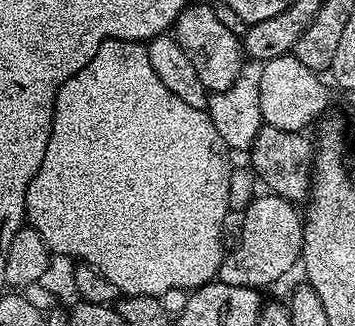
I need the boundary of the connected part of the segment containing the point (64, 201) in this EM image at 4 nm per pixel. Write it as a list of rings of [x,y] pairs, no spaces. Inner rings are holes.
[[[106,39],[97,49],[95,56],[72,79],[65,81],[65,85],[61,85],[61,89],[57,93],[49,149],[45,149],[45,161],[41,161],[41,169],[37,169],[33,181],[29,181],[25,219],[31,228],[39,234],[41,241],[45,241],[48,251],[56,256],[68,255],[71,261],[87,263],[103,274],[124,296],[154,295],[163,297],[163,289],[171,291],[171,285],[183,285],[183,283],[191,283],[191,281],[187,281],[187,279],[181,281],[181,277],[177,277],[177,275],[189,275],[189,271],[177,269],[183,265],[181,261],[189,261],[187,259],[189,251],[185,251],[183,257],[179,255],[179,259],[175,253],[167,253],[167,247],[161,249],[155,241],[159,231],[167,231],[167,229],[195,231],[195,229],[199,229],[201,223],[195,223],[193,219],[189,221],[189,219],[159,219],[159,217],[155,217],[155,219],[147,219],[143,225],[143,211],[209,211],[209,225],[215,225],[216,229],[222,232],[225,227],[227,202],[231,199],[231,187],[233,190],[239,191],[247,179],[247,175],[243,171],[235,171],[231,175],[229,156],[231,155],[228,147],[214,129],[213,121],[207,112],[193,109],[193,105],[185,105],[185,101],[181,101],[181,97],[177,97],[173,93],[169,93],[169,89],[165,89],[165,85],[157,77],[157,73],[153,73],[153,65],[149,65],[147,48],[142,42],[130,39]]]

